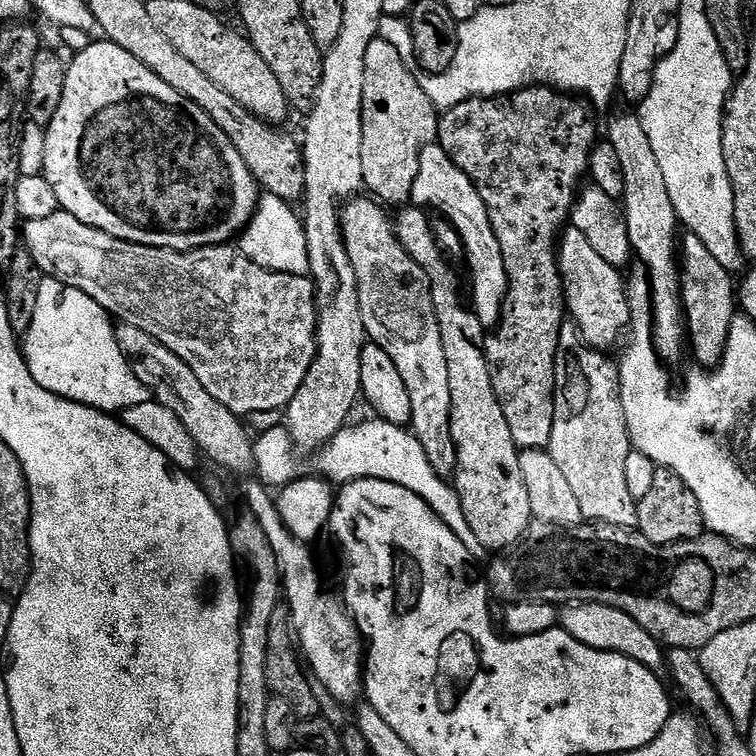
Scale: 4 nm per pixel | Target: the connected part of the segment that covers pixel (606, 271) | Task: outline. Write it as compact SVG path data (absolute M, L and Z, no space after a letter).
M571 226L565 227L559 237L558 255L567 315L574 321L576 331L589 348L609 350L632 323L626 280L621 269L610 266L610 262L606 262L606 258L601 258L594 251L594 246L590 246L586 234Z

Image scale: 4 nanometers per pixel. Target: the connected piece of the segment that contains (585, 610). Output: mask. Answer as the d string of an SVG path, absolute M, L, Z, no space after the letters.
M598 602L569 604L559 613L558 624L566 630L566 634L570 634L570 638L578 638L582 646L590 646L599 652L622 654L627 660L637 660L655 676L663 677L669 671L665 645L654 639L650 630L638 626L638 622L630 618L626 610L614 610L614 606L606 606Z

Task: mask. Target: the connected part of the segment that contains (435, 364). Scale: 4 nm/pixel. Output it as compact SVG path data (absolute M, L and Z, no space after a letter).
M353 198L343 205L340 224L357 274L358 299L367 339L382 346L382 350L390 354L390 362L398 366L398 374L402 374L402 382L406 382L406 391L410 393L410 431L422 442L422 450L426 450L434 472L451 481L458 466L458 450L450 430L450 370L446 350L442 350L442 330L434 310L430 278L426 278L426 270L406 254L396 236L393 217L388 217L375 199L360 199Z

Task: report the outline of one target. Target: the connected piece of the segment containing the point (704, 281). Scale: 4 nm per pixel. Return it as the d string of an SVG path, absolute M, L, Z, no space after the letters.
M688 234L685 235L685 240L683 237L682 243L678 248L678 259L682 265L682 295L684 298L684 311L686 315L686 328L690 333L690 346L696 350L696 356L701 360L703 367L708 370L715 369L719 365L720 361L724 358L724 352L728 349L728 339L730 338L730 330L732 329L732 324L736 321L738 315L738 284L735 280L733 273L726 270L726 266L722 266L722 262L718 262L718 258L714 258L714 254L710 254L710 250L706 250L706 246L702 243L697 236Z

